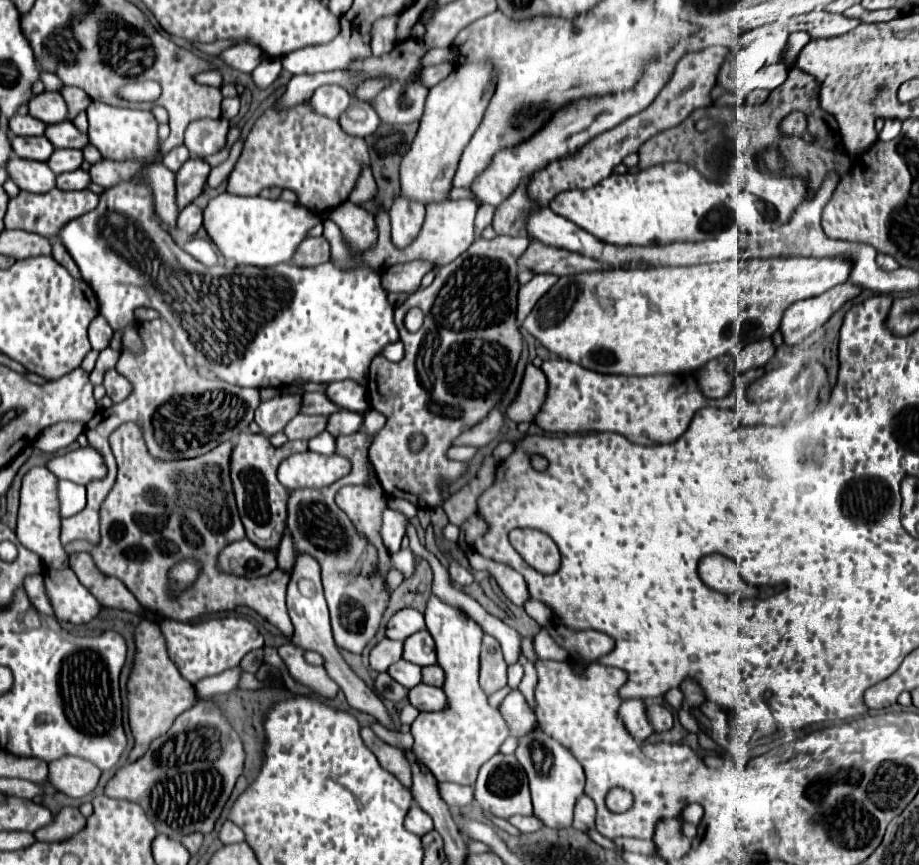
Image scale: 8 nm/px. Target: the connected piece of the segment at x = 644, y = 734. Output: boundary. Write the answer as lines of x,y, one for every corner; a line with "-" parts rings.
629,698
621,704
619,714
623,718
623,724
627,724
627,730
637,738
637,740
647,740
655,730
651,726
647,706
639,698

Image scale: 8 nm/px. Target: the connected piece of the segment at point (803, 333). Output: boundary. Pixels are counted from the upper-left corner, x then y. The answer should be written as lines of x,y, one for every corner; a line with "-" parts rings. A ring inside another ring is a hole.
839,284
819,296
791,304
781,320
781,334
785,344
801,344
811,332
821,328
845,302
853,300
859,292
861,288
855,288
855,284

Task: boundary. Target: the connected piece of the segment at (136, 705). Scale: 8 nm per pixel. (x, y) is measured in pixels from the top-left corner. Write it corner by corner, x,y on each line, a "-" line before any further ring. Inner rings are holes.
141,620
141,624
135,630
135,642
137,642
137,656
135,656
135,666
127,684
127,696
129,696
129,726
135,736
135,746
129,754
129,760
137,760
149,744
159,738
163,732
167,732
173,724
173,720
189,710
195,702
195,690
193,686
181,678
179,670
167,656
167,646
165,646
165,636
161,628
151,622
151,620

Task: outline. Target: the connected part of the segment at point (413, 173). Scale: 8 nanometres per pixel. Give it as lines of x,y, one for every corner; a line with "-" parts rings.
469,64
455,68
445,80
429,90
425,114
419,122
419,132
407,156
401,162
401,196
423,206
449,200
453,176
459,156
479,126
487,100
495,90
495,70
491,64

